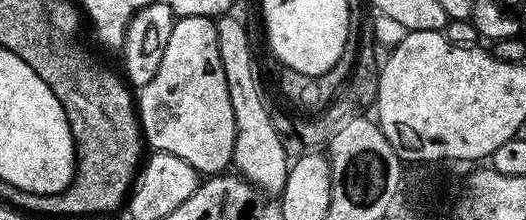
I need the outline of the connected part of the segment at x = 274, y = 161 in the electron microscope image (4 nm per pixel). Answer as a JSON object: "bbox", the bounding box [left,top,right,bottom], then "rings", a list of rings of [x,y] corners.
{"bbox":[220,17,288,195],"rings":[[[231,17],[231,22],[223,21],[220,26],[220,60],[224,68],[224,76],[228,96],[232,102],[234,113],[234,157],[232,166],[241,177],[247,178],[257,186],[263,195],[281,195],[286,183],[288,157],[286,146],[270,119],[270,110],[262,99],[262,86],[258,83],[258,74],[254,71],[254,58],[246,45],[246,26],[240,19]]]}

